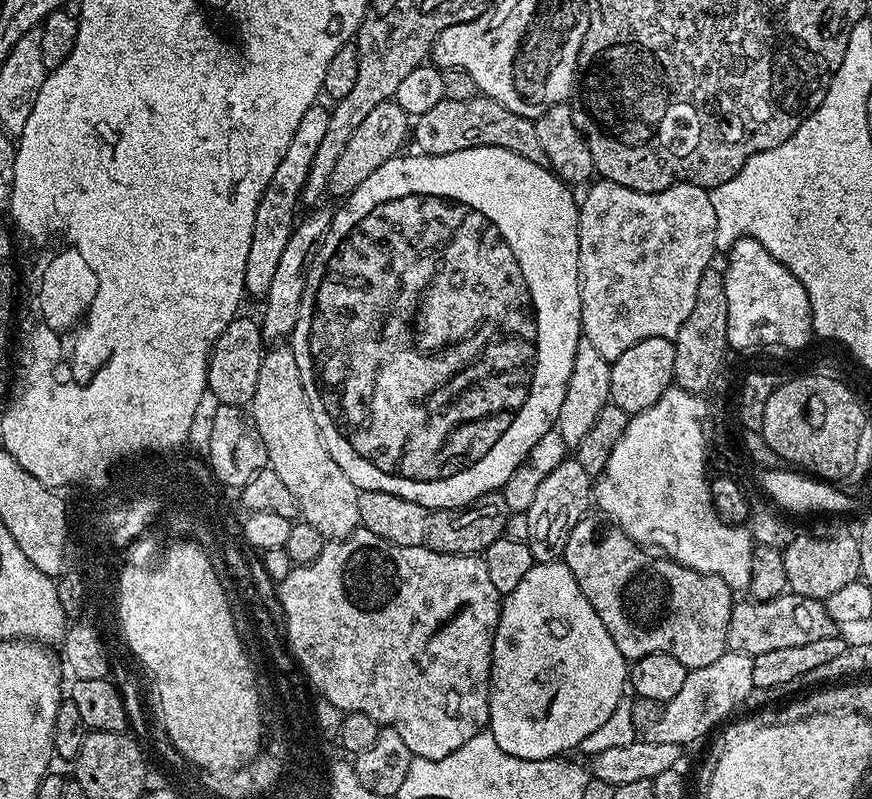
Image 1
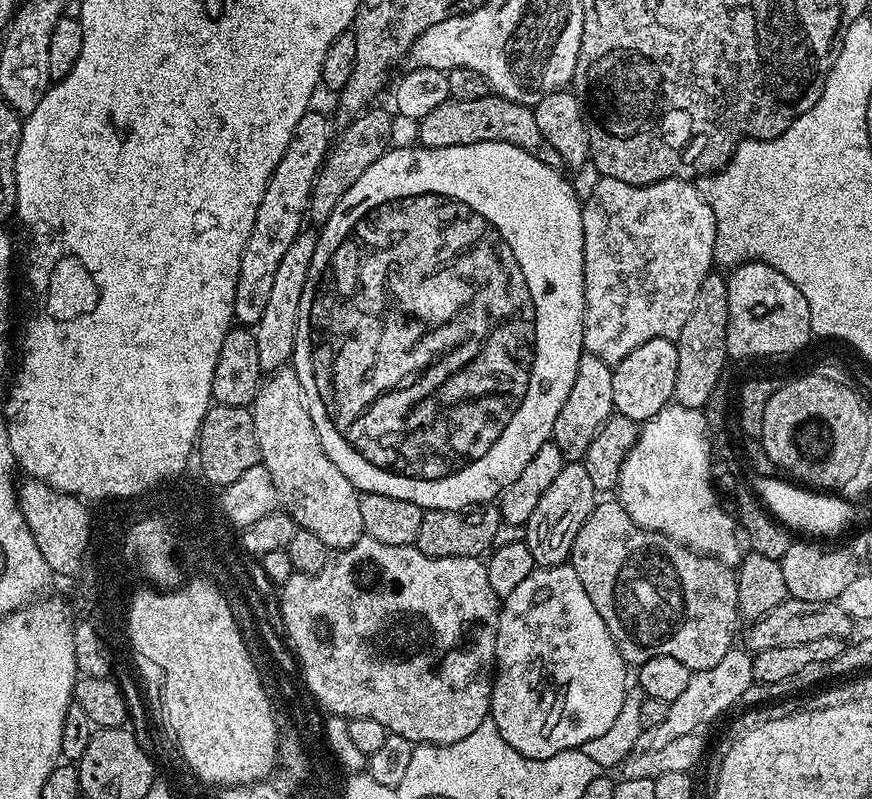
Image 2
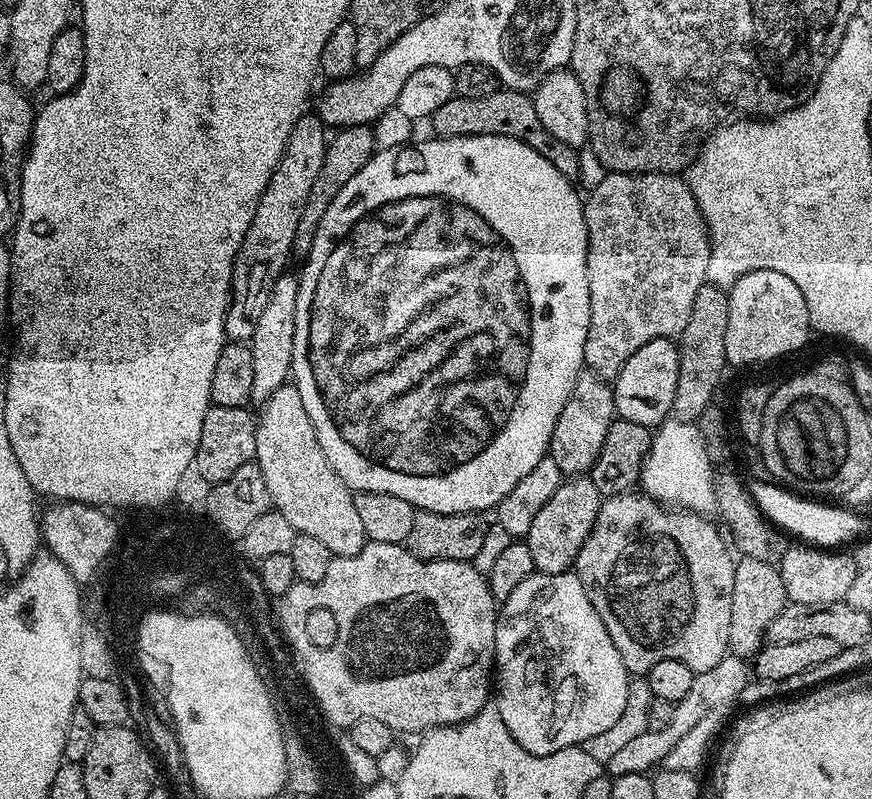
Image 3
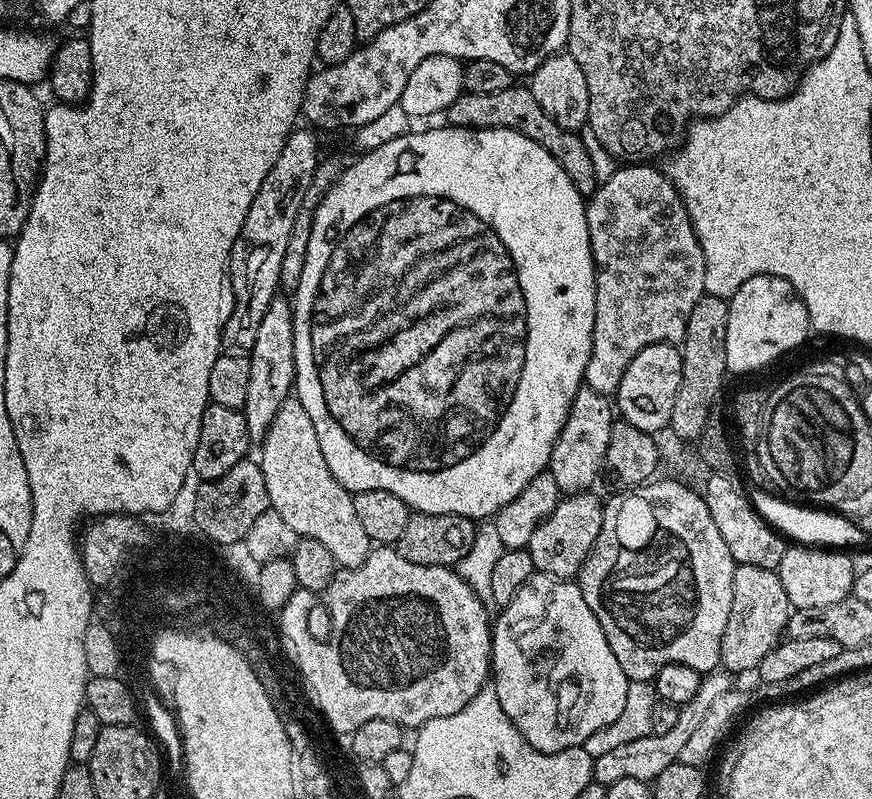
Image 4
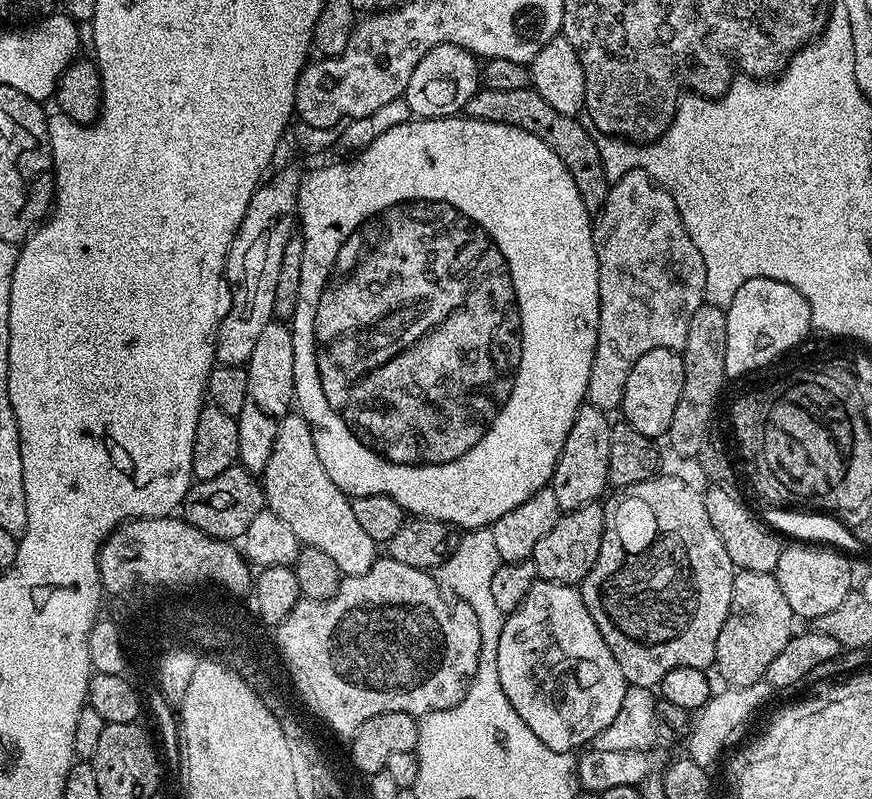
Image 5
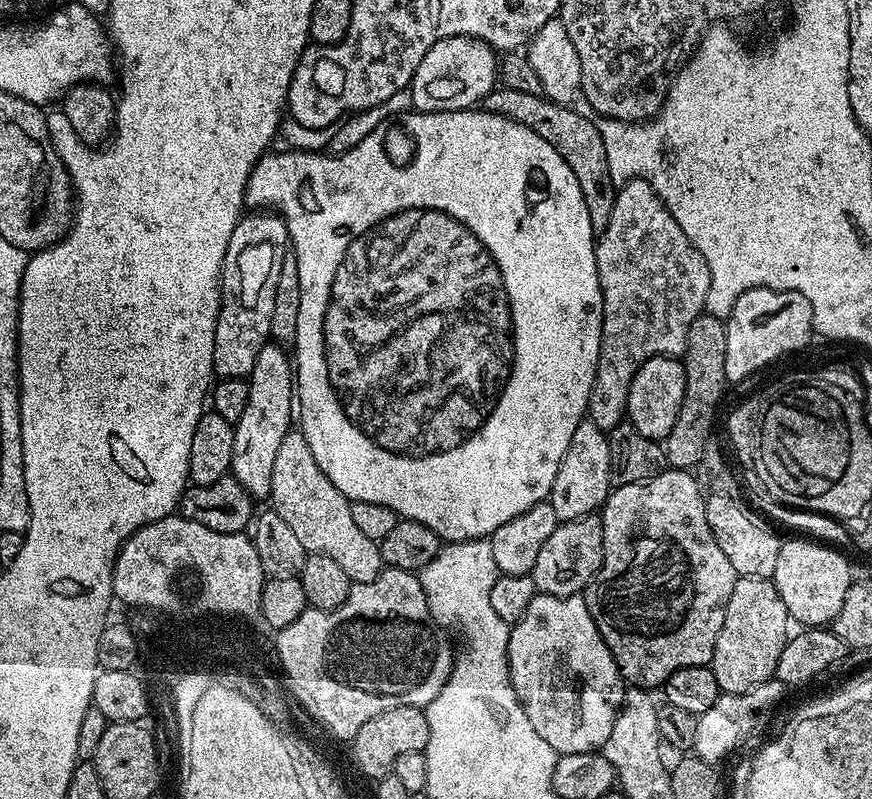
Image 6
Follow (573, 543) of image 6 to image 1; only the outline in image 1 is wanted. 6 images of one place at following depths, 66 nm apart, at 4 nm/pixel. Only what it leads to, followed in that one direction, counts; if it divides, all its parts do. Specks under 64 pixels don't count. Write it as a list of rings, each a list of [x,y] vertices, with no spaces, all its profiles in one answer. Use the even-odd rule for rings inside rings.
[[[565,458],[555,470],[550,470],[534,494],[534,502],[530,502],[527,510],[528,539],[530,554],[537,564],[545,564],[551,560],[559,560],[566,550],[566,542],[570,538],[570,530],[585,519],[584,512],[590,508],[594,496],[594,480],[582,470],[582,466],[574,458]]]

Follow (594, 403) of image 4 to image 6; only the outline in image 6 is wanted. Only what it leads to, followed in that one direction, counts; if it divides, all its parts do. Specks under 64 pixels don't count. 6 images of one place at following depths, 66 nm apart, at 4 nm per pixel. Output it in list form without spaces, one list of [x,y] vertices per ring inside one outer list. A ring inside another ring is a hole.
[[[585,418],[578,430],[574,430],[574,438],[570,438],[570,450],[566,450],[566,458],[562,458],[562,466],[558,466],[558,478],[554,478],[550,503],[554,506],[557,521],[577,520],[599,513],[613,487],[608,433]]]

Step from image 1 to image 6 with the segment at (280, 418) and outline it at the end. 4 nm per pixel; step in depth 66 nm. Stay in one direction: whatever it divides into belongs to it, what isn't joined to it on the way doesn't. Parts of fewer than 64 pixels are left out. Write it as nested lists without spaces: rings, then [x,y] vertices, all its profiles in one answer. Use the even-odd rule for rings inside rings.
[[[290,430],[286,434],[286,438],[282,440],[282,446],[278,446],[278,454],[274,458],[270,503],[272,503],[270,504],[271,511],[276,512],[290,525],[290,530],[294,530],[294,535],[301,540],[302,546],[306,546],[309,554],[317,552],[326,554],[326,558],[334,558],[334,562],[338,562],[338,566],[342,566],[342,570],[346,570],[346,574],[353,584],[370,582],[374,578],[378,578],[378,574],[385,567],[384,559],[380,557],[379,543],[366,538],[366,534],[362,534],[362,530],[358,530],[352,513],[352,501],[340,493],[338,486],[334,486],[334,482],[330,482],[330,478],[326,478],[326,474],[322,474],[322,466],[318,466],[318,462],[314,462],[310,442],[306,442],[304,433],[299,430]]]

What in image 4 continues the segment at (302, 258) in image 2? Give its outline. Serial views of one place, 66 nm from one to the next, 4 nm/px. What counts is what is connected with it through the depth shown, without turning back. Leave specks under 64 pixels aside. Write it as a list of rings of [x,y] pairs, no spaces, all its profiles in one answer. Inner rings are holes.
[[[278,294],[266,310],[266,318],[258,326],[254,346],[250,350],[250,387],[242,409],[248,427],[248,439],[252,442],[263,441],[268,428],[274,422],[281,404],[291,397],[296,382],[294,366],[294,322],[292,321],[293,301],[287,295]]]

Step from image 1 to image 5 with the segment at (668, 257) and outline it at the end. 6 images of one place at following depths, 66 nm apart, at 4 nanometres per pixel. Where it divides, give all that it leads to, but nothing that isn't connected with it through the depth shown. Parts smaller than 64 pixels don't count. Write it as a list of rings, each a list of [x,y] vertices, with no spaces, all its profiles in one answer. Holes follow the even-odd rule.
[[[637,168],[611,181],[606,202],[594,216],[592,241],[598,258],[600,317],[586,400],[598,411],[612,414],[615,408],[617,411],[623,405],[626,378],[630,378],[630,370],[634,370],[634,362],[638,362],[642,354],[659,348],[680,352],[686,346],[690,318],[694,318],[694,310],[698,310],[698,306],[706,303],[706,266],[702,262],[702,254],[698,254],[698,246],[694,246],[690,234],[686,234],[686,226],[678,206],[674,206],[674,198],[670,198],[661,184],[653,182],[650,174]]]

